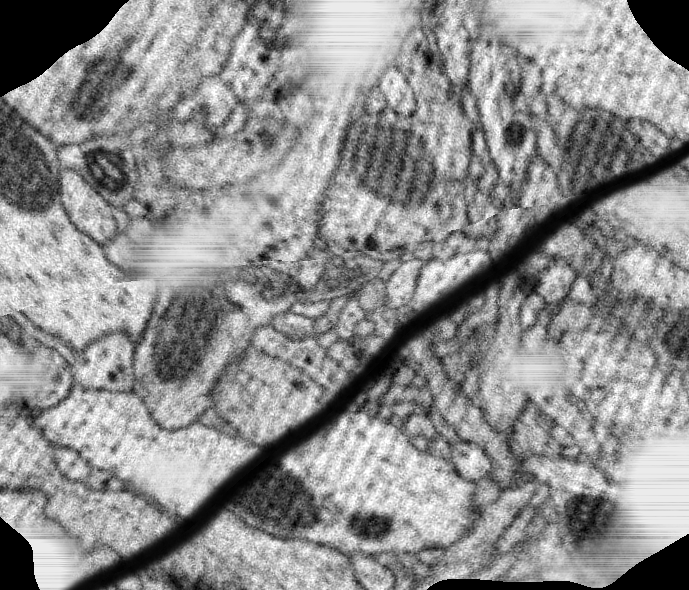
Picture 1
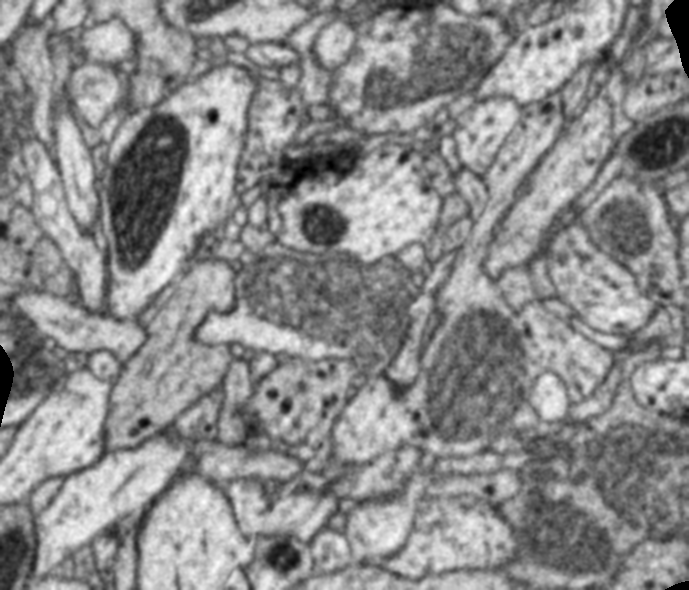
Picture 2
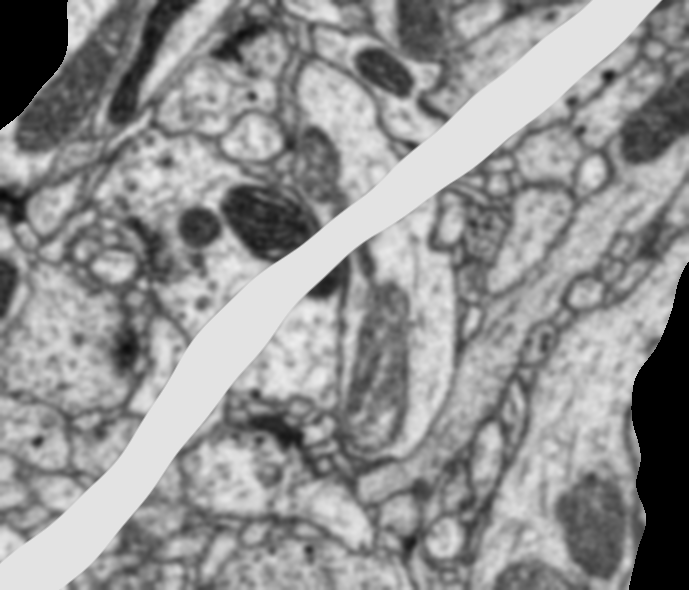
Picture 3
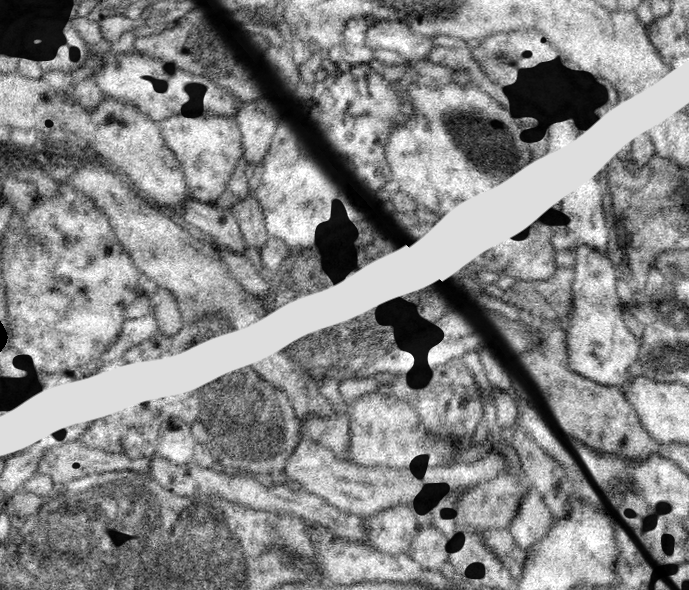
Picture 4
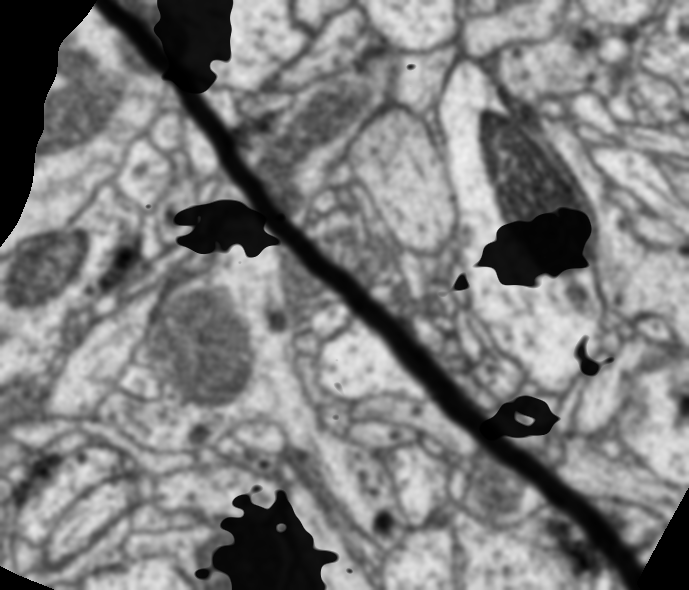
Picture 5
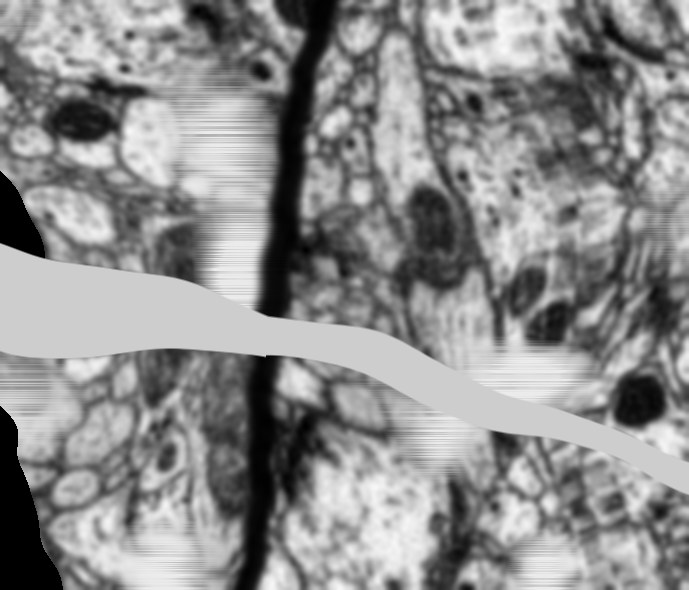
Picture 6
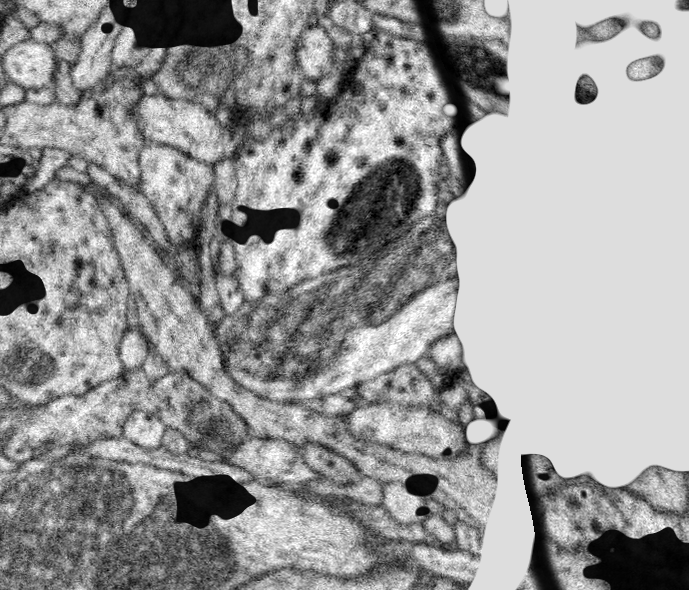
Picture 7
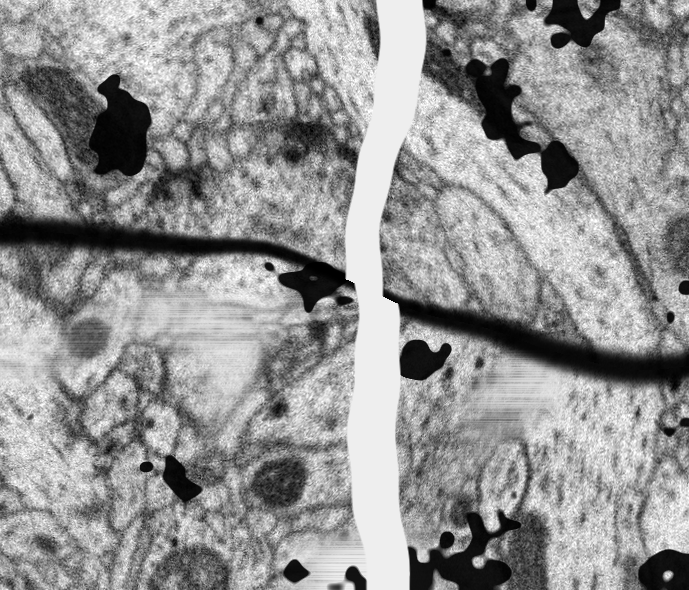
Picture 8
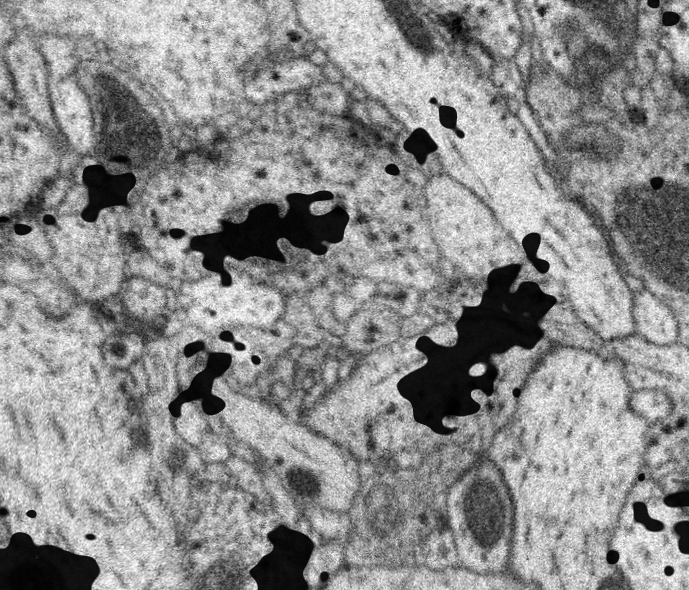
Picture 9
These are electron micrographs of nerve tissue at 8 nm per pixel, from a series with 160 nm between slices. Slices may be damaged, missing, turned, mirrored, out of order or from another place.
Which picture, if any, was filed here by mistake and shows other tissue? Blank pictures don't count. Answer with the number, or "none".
6

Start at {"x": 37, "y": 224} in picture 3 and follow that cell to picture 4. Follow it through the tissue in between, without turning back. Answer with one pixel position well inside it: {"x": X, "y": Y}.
{"x": 392, "y": 35}

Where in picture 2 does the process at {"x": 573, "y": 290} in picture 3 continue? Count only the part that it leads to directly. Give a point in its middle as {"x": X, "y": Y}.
{"x": 385, "y": 527}

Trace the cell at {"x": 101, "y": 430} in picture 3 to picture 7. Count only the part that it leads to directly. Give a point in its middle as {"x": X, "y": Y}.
{"x": 98, "y": 129}

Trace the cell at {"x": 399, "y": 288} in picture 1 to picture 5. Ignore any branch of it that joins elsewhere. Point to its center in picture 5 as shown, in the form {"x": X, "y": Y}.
{"x": 331, "y": 317}

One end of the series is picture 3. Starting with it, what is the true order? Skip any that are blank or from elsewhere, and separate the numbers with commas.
3, 7, 4, 2, 5, 1, 8, 9

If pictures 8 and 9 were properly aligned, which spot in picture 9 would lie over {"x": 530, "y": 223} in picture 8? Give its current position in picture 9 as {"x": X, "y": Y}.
{"x": 515, "y": 214}

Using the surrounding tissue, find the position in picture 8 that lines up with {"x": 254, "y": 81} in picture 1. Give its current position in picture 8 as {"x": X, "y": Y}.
{"x": 261, "y": 541}

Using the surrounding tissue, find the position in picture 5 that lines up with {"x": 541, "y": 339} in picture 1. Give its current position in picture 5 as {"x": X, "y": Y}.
{"x": 463, "y": 469}

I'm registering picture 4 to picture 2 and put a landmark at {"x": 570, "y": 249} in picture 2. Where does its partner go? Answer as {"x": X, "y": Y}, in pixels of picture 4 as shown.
{"x": 102, "y": 263}

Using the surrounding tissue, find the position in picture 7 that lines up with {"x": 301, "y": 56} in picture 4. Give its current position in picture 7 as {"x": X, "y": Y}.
{"x": 339, "y": 23}

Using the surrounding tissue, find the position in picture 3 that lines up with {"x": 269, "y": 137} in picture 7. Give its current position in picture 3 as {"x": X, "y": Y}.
{"x": 174, "y": 316}

